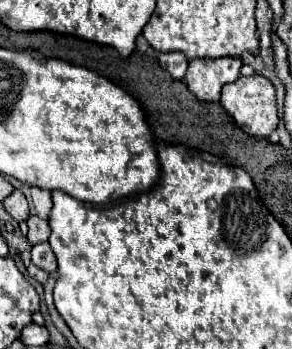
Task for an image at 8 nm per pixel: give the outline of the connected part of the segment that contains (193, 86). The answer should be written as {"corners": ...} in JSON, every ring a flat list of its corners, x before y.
{"corners":[[241,57,193,59,185,75,187,87,201,101,219,101,221,87,239,77,241,65]]}

